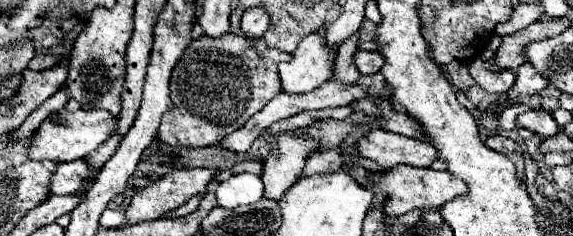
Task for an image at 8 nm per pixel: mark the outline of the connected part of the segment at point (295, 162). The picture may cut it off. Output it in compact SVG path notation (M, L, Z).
M300 129L274 133L276 149L264 161L262 181L266 185L264 197L278 201L302 175L310 153L320 145L318 137L302 137Z

